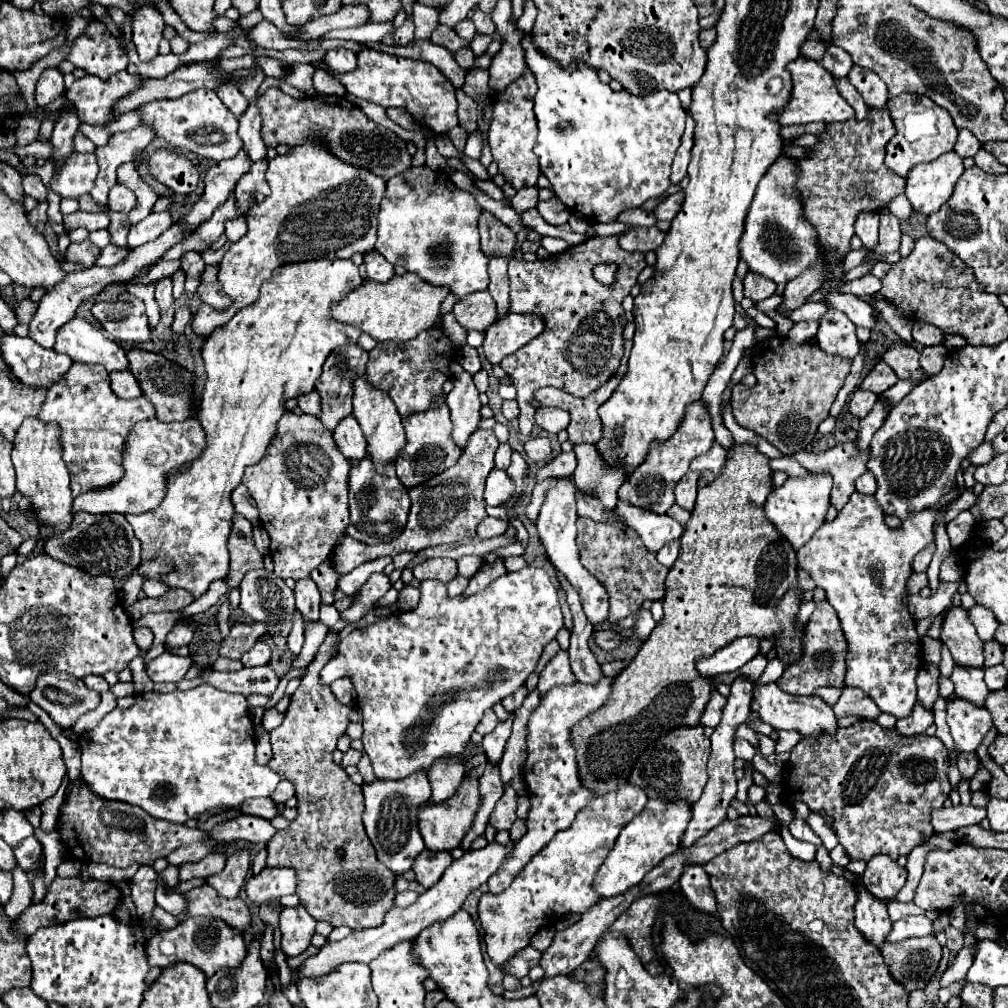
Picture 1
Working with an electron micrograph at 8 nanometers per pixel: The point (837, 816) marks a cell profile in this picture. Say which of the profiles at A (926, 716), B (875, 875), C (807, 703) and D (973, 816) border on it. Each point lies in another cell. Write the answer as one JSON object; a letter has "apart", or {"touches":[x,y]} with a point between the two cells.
{"A":{"touches":[905,735]},"B":{"touches":[882,854]},"C":{"touches":[820,734]},"D":{"touches":[931,821]}}

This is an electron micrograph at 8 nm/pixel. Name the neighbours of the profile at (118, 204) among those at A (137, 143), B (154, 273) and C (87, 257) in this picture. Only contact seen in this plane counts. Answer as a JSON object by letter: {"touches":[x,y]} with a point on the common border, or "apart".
{"A":{"touches":[109,191]},"B":"apart","C":"apart"}

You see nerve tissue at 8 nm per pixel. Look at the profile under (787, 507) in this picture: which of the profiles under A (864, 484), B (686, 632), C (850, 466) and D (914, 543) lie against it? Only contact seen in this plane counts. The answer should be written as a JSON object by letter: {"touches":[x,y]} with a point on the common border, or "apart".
{"A":"apart","B":{"touches":[773,523]},"C":{"touches":[831,478]},"D":{"touches":[811,537]}}

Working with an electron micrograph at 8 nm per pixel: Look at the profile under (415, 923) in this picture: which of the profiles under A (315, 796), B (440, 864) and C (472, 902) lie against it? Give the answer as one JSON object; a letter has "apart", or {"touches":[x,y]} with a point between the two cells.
{"A":{"touches":[376,926]},"B":{"touches":[441,875]},"C":{"touches":[467,896]}}

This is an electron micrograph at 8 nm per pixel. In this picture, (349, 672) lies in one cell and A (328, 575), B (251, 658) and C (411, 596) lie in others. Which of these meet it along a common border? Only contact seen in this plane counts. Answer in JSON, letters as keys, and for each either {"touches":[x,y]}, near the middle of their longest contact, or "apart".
{"A":"apart","B":"apart","C":{"touches":[415,605]}}

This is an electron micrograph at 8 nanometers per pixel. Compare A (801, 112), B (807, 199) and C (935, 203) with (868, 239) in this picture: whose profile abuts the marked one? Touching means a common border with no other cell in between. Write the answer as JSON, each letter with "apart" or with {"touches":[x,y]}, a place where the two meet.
{"A":"apart","B":{"touches":[857,217]},"C":"apart"}

